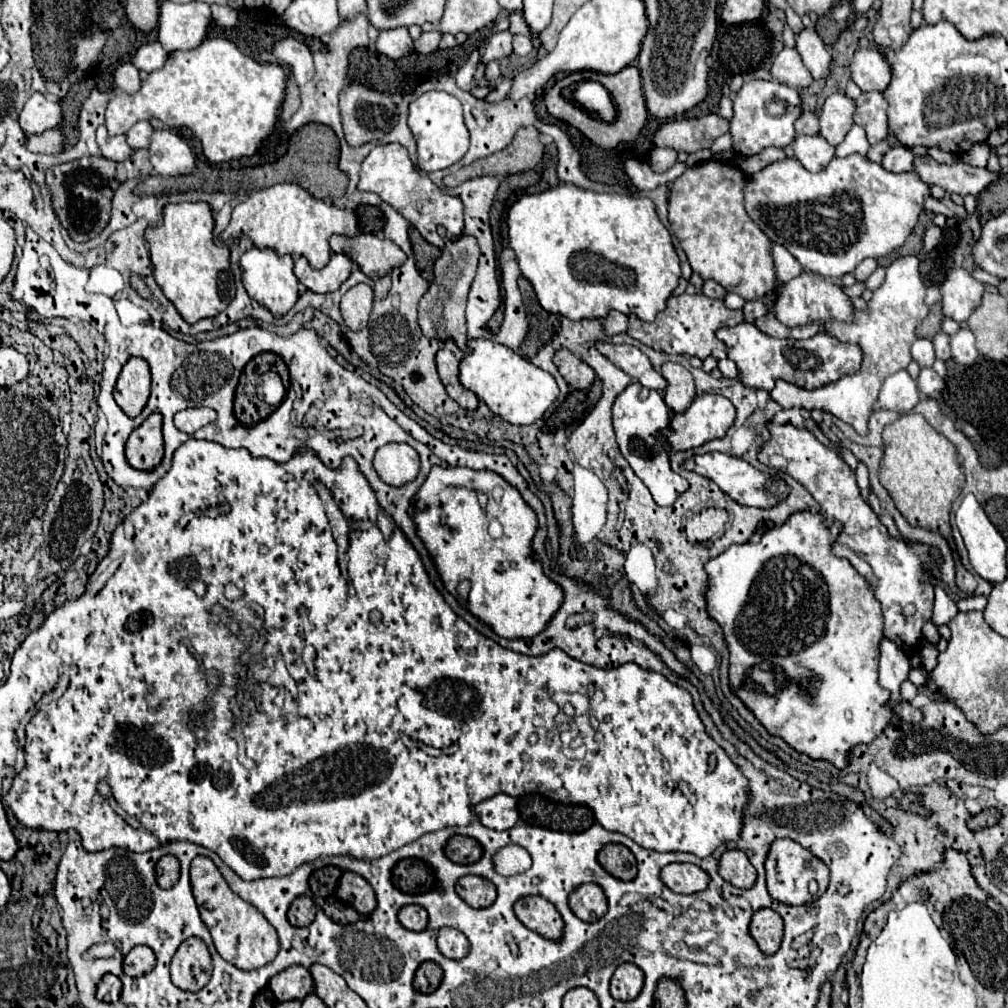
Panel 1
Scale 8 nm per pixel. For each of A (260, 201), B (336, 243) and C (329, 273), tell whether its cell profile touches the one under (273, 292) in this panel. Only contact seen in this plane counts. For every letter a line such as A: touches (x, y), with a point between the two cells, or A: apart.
A: touches (273, 251)
B: apart
C: touches (295, 274)

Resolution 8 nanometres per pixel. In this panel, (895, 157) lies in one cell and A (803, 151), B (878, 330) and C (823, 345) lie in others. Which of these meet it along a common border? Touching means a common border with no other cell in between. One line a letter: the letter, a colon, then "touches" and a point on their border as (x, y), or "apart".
A: apart
B: apart
C: apart

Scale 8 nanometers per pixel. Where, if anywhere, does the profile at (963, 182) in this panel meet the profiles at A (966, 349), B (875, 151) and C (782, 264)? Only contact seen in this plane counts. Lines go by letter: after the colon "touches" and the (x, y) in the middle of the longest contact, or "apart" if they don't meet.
A: apart
B: apart
C: apart

